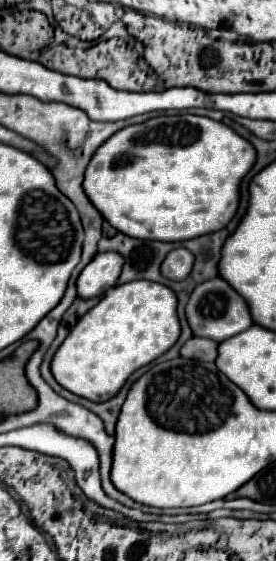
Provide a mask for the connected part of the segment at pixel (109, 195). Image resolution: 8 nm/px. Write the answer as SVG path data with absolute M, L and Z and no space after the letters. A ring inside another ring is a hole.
M199 115L153 117L117 131L97 149L87 165L83 189L103 217L121 233L151 241L187 241L227 227L239 207L241 181L255 159L255 147L221 121Z

